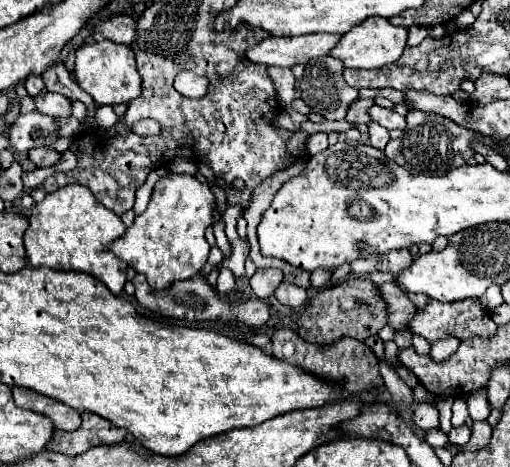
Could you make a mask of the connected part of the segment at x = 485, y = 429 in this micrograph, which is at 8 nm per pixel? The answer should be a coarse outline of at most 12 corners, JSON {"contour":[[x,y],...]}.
{"contour":[[473,421],[473,435],[459,451],[477,451],[491,439],[487,421]]}

